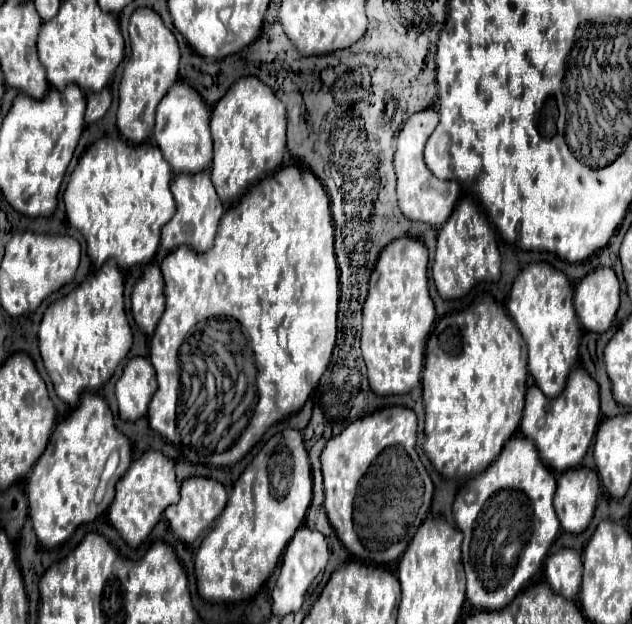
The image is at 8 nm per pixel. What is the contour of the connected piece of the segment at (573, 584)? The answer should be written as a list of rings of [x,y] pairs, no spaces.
[[[561,548],[545,560],[545,578],[555,594],[565,596],[567,600],[575,600],[579,594],[579,578],[581,578],[583,562],[581,554],[571,548]]]

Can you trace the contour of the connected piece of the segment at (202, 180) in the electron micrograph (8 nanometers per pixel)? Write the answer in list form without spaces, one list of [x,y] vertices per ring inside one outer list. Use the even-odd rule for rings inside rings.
[[[209,170],[199,172],[199,174],[179,174],[175,176],[171,184],[171,192],[177,204],[175,216],[163,226],[161,234],[161,248],[171,252],[179,246],[189,246],[195,252],[207,252],[213,246],[213,238],[219,226],[219,220],[223,216],[223,204],[219,196],[215,194],[213,182],[209,178]]]

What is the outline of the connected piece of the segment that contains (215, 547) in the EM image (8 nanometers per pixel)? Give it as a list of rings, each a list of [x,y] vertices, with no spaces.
[[[285,430],[275,434],[253,458],[241,478],[235,482],[233,492],[229,496],[227,508],[217,518],[215,528],[203,538],[197,558],[195,558],[195,572],[197,572],[197,588],[199,596],[207,602],[241,602],[249,600],[257,594],[263,582],[275,570],[283,550],[305,522],[307,508],[311,504],[311,466],[307,458],[307,450],[303,448],[303,434],[299,430]]]

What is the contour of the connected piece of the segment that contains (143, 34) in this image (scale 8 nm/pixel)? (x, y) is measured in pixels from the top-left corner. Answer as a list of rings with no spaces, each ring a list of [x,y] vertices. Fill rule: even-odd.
[[[139,8],[129,20],[131,58],[123,70],[119,88],[117,128],[129,144],[141,144],[149,138],[155,124],[155,108],[167,90],[179,80],[179,46],[171,30],[151,8]]]

